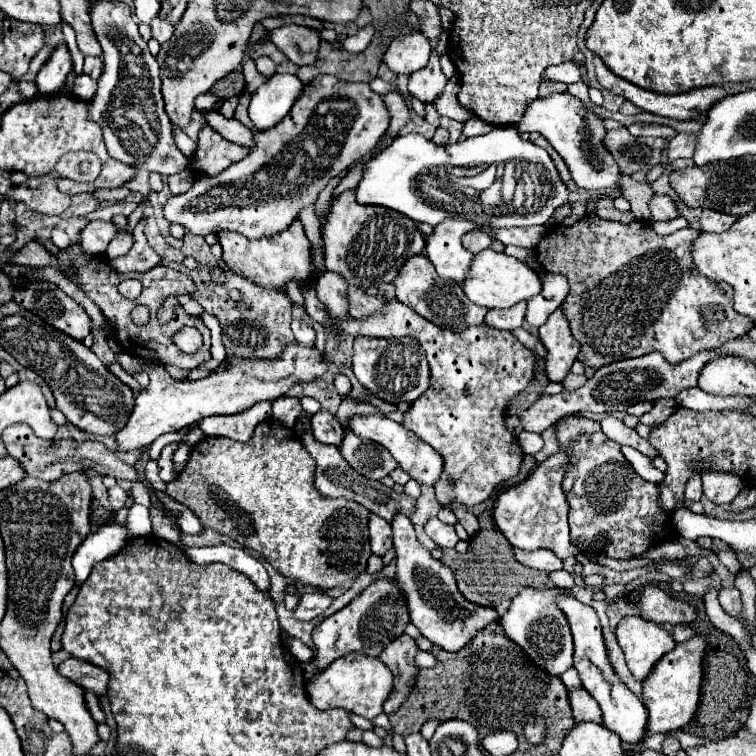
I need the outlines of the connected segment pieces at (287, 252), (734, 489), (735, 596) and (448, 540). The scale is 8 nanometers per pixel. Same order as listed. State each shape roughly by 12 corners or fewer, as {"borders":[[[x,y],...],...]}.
{"borders":[[[297,219],[267,239],[219,233],[223,261],[273,291],[313,283]],[[707,471],[703,495],[715,505],[731,503],[745,485],[737,475]],[[721,589],[719,603],[727,615],[741,615],[737,589]],[[439,519],[425,523],[425,533],[439,547],[455,547],[459,537],[453,525]]]}

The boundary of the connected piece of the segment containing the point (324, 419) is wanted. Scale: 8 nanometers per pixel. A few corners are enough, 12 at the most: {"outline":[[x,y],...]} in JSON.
{"outline":[[325,409],[311,417],[311,433],[319,443],[339,445],[341,423]]}

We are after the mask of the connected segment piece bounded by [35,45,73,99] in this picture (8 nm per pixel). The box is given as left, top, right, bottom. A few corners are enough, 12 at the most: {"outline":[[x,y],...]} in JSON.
{"outline":[[57,47],[37,73],[43,99],[55,97],[71,71],[71,55]]}

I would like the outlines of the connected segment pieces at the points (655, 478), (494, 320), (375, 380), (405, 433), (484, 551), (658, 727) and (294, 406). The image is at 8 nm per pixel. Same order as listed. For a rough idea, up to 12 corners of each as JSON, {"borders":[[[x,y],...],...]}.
{"borders":[[[623,445],[625,459],[641,479],[659,483],[663,473],[641,451]],[[525,303],[489,309],[485,323],[493,329],[519,329]],[[355,337],[353,373],[375,397],[413,403],[429,387],[413,337]],[[383,415],[349,421],[419,485],[435,487],[441,455]],[[491,519],[469,549],[445,549],[463,597],[497,607],[525,585],[555,587],[521,565]],[[705,639],[677,643],[643,681],[645,737],[697,709]],[[299,399],[273,401],[273,419],[293,427],[301,413]]]}

